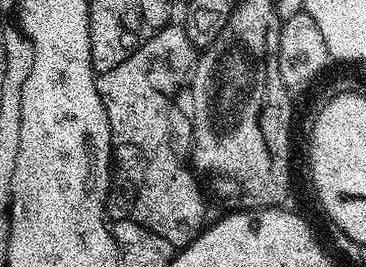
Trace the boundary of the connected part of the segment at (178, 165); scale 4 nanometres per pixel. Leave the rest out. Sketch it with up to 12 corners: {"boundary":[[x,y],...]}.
{"boundary":[[183,25],[96,76],[116,218],[190,245],[197,177],[170,141]]}

